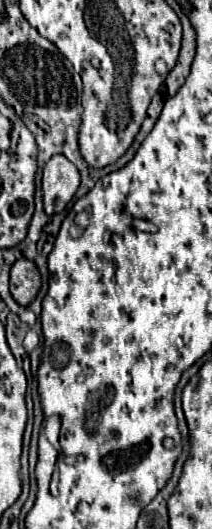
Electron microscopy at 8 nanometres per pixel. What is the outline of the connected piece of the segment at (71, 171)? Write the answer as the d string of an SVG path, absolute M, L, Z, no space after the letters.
M55 154L43 168L43 204L47 214L59 214L79 188L79 170L63 154Z

